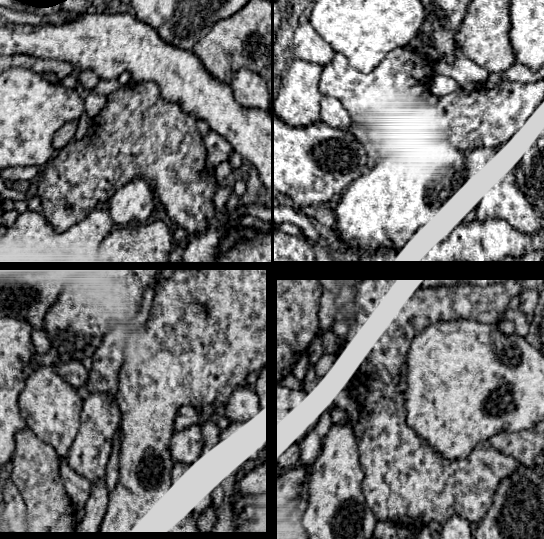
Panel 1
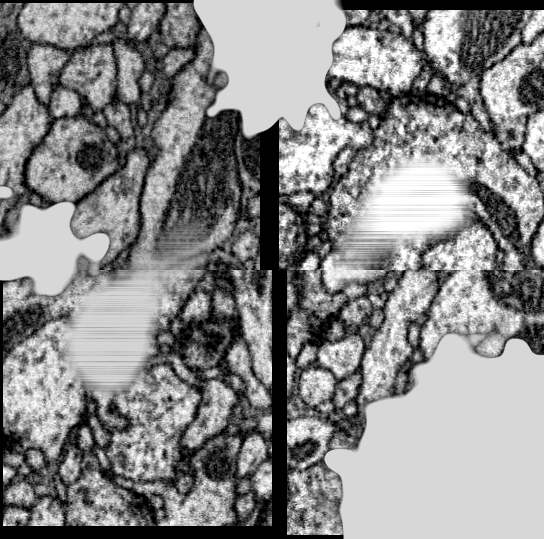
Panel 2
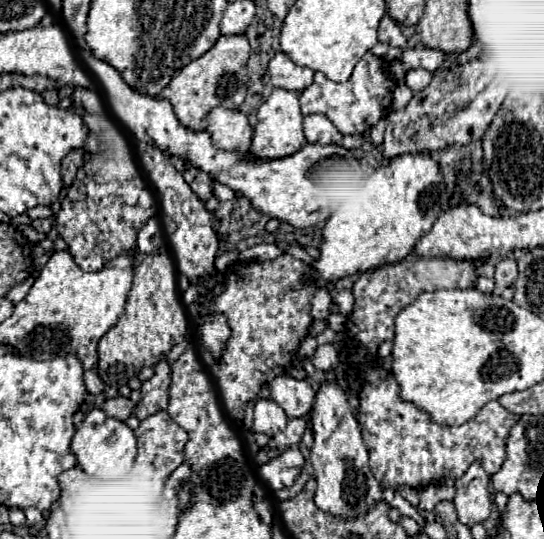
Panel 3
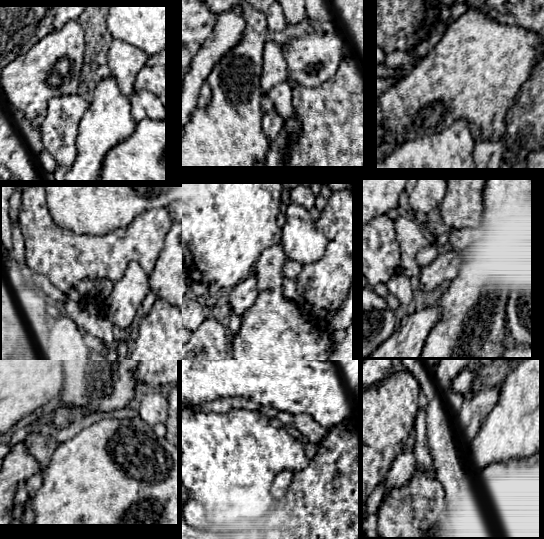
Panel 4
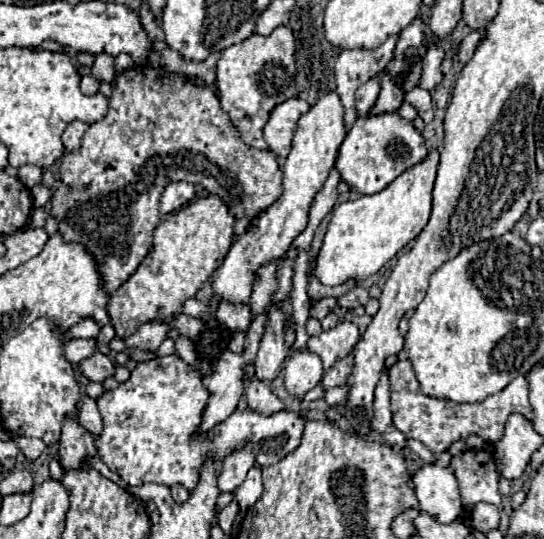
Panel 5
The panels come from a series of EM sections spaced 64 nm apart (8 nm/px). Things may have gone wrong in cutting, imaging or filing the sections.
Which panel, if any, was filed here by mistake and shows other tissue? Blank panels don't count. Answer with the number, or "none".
none

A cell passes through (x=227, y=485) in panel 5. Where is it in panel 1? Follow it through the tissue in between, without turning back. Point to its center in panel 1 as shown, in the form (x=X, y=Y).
(x=186, y=446)

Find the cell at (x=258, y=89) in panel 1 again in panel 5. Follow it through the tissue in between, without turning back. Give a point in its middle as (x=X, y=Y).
(x=278, y=133)

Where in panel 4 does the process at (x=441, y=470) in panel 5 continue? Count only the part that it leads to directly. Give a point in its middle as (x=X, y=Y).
(x=68, y=354)

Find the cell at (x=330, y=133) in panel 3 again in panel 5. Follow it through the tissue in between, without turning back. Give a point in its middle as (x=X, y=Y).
(x=368, y=95)

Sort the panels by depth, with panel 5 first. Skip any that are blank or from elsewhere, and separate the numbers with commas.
5, 2, 4, 3, 1

